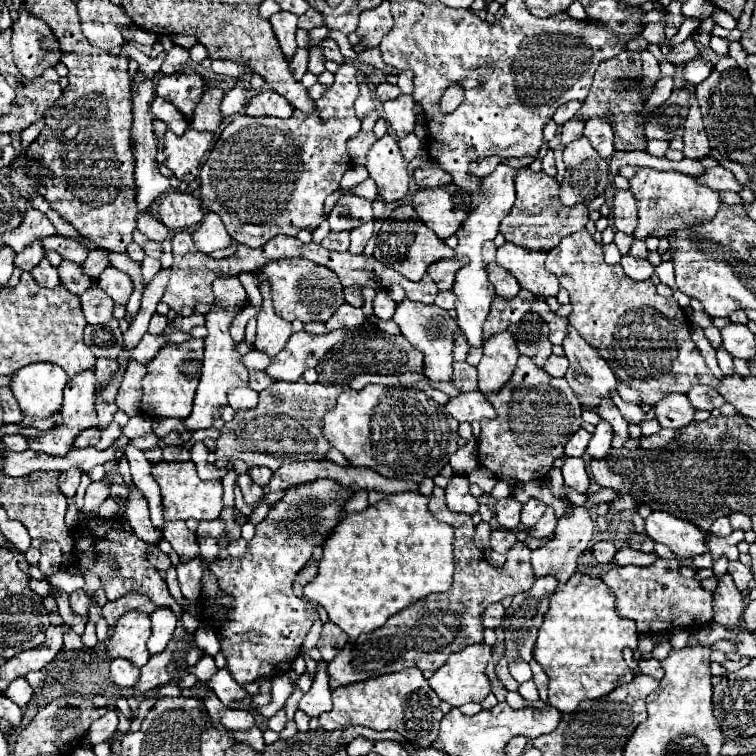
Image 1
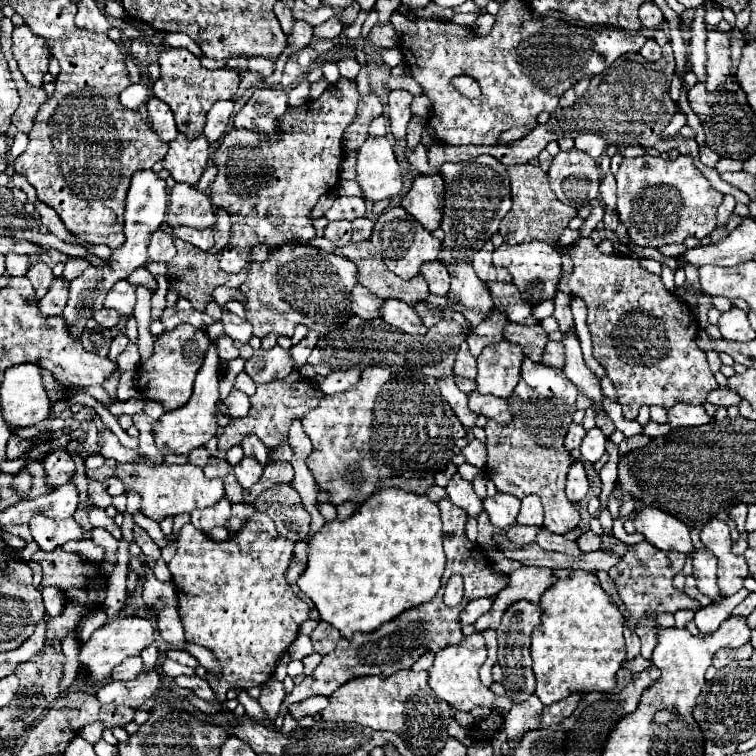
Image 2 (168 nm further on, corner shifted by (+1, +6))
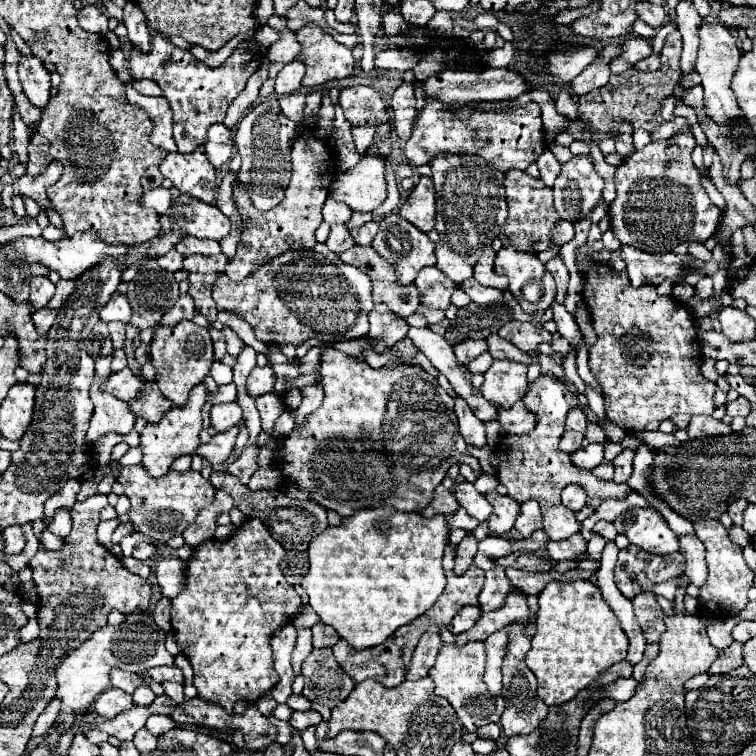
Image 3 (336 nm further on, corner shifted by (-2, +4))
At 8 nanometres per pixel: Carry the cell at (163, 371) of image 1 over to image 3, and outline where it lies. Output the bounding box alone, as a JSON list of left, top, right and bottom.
[150,319,214,405]

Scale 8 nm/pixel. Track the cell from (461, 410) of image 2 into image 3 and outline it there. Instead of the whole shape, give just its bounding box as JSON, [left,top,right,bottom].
[456,397,486,447]

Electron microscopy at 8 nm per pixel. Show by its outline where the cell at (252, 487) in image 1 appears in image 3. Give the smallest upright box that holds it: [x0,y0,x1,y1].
[224,447,258,485]

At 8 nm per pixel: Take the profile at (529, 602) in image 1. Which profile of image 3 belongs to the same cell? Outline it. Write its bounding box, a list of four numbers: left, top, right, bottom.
[500,625,548,737]

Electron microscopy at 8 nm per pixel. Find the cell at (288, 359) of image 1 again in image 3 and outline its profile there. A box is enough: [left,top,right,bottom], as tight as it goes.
[246,365,276,397]

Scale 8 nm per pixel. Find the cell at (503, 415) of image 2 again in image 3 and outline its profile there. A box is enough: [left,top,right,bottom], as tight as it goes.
[500,401,536,435]

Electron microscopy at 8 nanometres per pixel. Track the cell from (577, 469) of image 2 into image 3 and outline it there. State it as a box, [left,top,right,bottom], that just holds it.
[562,485,586,511]

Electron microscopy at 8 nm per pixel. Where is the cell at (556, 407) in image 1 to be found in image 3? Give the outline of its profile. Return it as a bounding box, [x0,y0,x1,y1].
[498,375,632,541]

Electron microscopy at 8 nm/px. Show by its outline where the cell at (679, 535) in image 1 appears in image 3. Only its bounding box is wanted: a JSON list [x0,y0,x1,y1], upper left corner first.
[614,507,678,555]

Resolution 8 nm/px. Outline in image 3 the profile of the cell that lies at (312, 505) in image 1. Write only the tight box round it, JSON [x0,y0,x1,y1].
[172,519,302,715]

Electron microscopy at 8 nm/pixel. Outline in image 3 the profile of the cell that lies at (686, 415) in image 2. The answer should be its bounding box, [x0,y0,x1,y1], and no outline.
[688,415,732,439]

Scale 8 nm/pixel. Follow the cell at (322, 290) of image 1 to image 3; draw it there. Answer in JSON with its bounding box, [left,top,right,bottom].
[212,243,374,345]

